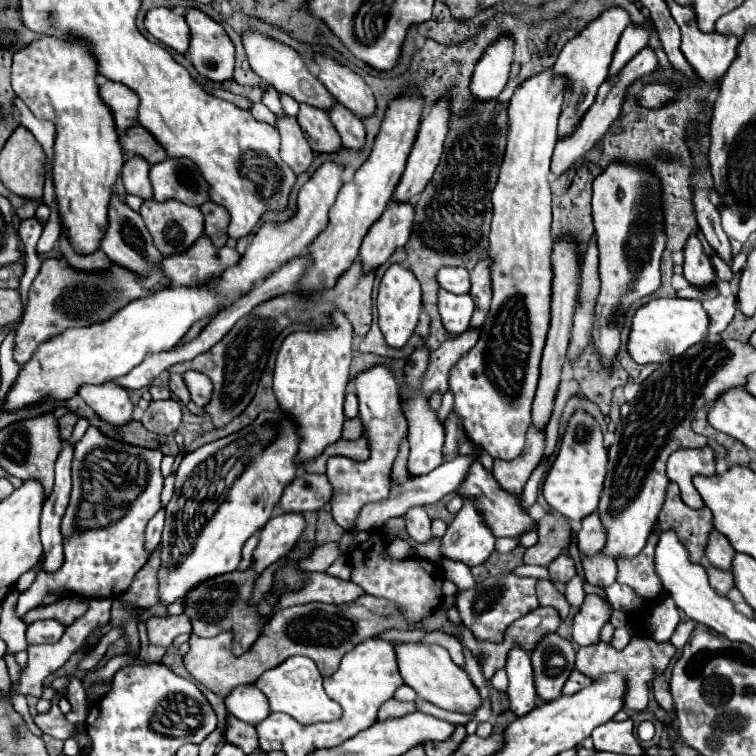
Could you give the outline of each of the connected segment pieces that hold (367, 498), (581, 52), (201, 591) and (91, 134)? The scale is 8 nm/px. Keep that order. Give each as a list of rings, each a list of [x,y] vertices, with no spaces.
[[[375,366],[355,380],[355,392],[359,398],[359,418],[365,424],[365,436],[371,444],[371,458],[365,462],[355,462],[349,458],[333,456],[327,462],[327,476],[335,488],[331,500],[331,514],[339,526],[353,526],[359,510],[369,504],[387,498],[391,488],[391,466],[399,450],[399,442],[407,432],[407,420],[399,412],[399,392],[395,378],[387,366]]]
[[[609,8],[597,20],[593,20],[579,36],[569,40],[561,50],[553,70],[557,72],[557,76],[565,76],[569,80],[569,90],[565,90],[565,104],[561,108],[559,126],[557,126],[559,140],[563,140],[565,136],[569,136],[569,132],[573,132],[573,124],[577,124],[577,120],[585,116],[585,112],[593,104],[599,86],[607,80],[609,64],[613,60],[613,52],[619,42],[619,36],[629,26],[629,22],[631,22],[629,14],[623,8]]]
[[[253,568],[245,572],[231,572],[217,576],[213,580],[207,580],[199,584],[185,600],[187,604],[187,616],[193,622],[193,634],[213,638],[221,632],[231,632],[233,634],[233,654],[241,656],[241,652],[247,652],[249,646],[257,640],[257,630],[263,624],[263,618],[259,616],[257,608],[249,606],[249,598],[253,594],[253,578],[255,572]]]
[[[43,36],[39,42],[19,50],[13,56],[13,90],[17,96],[31,108],[31,112],[41,120],[51,120],[57,126],[55,138],[55,158],[53,158],[53,184],[55,184],[55,200],[59,208],[61,228],[65,236],[69,236],[71,248],[81,254],[97,252],[101,244],[101,236],[105,236],[107,208],[113,194],[113,186],[123,166],[123,150],[119,144],[119,136],[113,124],[111,110],[99,98],[97,88],[97,62],[93,60],[93,52],[89,46],[79,42],[61,42],[53,36]]]

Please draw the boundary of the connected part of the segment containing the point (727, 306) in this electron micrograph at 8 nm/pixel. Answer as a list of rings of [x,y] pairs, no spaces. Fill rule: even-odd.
[[[717,294],[711,300],[703,302],[705,312],[709,312],[709,336],[713,334],[721,334],[729,322],[733,320],[735,312],[737,312],[737,304],[735,304],[735,296],[721,296]]]

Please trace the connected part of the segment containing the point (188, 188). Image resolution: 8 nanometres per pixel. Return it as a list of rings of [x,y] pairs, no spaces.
[[[187,158],[163,160],[151,166],[149,180],[157,202],[179,200],[187,206],[201,206],[209,200],[207,182],[203,180],[199,168]]]

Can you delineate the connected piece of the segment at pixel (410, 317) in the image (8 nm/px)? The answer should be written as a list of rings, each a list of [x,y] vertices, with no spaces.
[[[391,264],[385,272],[379,294],[377,294],[377,310],[379,310],[379,328],[391,348],[403,348],[411,338],[419,314],[421,314],[421,286],[419,280],[401,264]]]

